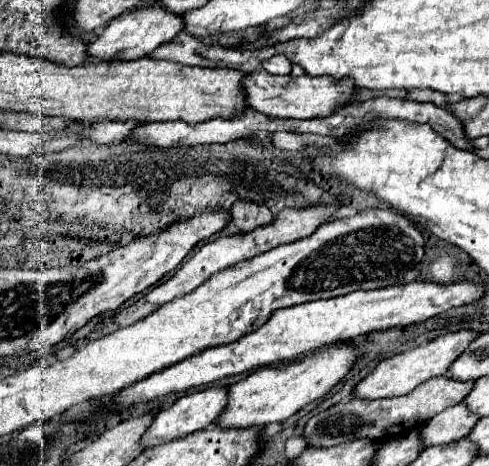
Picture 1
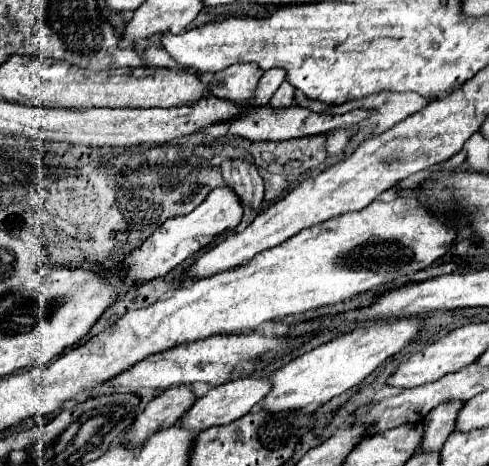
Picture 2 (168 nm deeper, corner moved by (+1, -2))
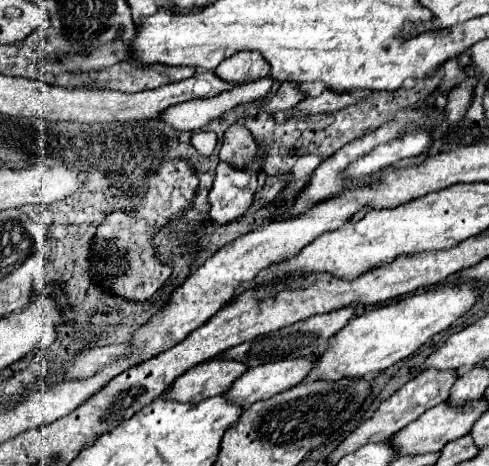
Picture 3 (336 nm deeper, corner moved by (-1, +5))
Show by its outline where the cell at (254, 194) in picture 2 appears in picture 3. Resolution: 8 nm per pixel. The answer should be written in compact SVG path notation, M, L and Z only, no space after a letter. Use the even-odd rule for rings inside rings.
M232 124L226 132L224 132L224 142L220 148L220 160L242 168L248 162L252 162L258 154L258 146L254 136L250 134L250 130L242 124Z

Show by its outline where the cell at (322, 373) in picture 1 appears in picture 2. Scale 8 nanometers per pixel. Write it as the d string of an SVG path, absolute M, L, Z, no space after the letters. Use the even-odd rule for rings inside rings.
M398 319L390 323L370 323L364 327L356 327L354 331L342 333L332 341L276 369L268 377L270 391L262 397L258 407L268 413L280 413L324 405L332 397L342 395L344 391L360 385L390 355L400 353L414 339L418 329L420 329L418 319Z

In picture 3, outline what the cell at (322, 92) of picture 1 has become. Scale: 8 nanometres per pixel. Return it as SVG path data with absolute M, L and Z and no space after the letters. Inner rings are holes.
M244 50L244 52L238 52L238 54L226 58L224 62L220 62L214 72L222 80L228 80L228 82L246 82L246 80L256 80L256 70L258 70L256 64L262 64L260 66L262 74L268 74L270 66L264 60L264 56L260 52Z

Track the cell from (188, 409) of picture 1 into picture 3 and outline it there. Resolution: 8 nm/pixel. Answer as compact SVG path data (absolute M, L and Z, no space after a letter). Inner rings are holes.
M302 356L302 358L286 358L268 362L264 366L250 368L240 380L236 380L236 386L232 386L226 394L236 400L240 406L248 408L250 404L270 398L272 394L284 392L296 384L300 384L308 372L312 370L316 356Z

